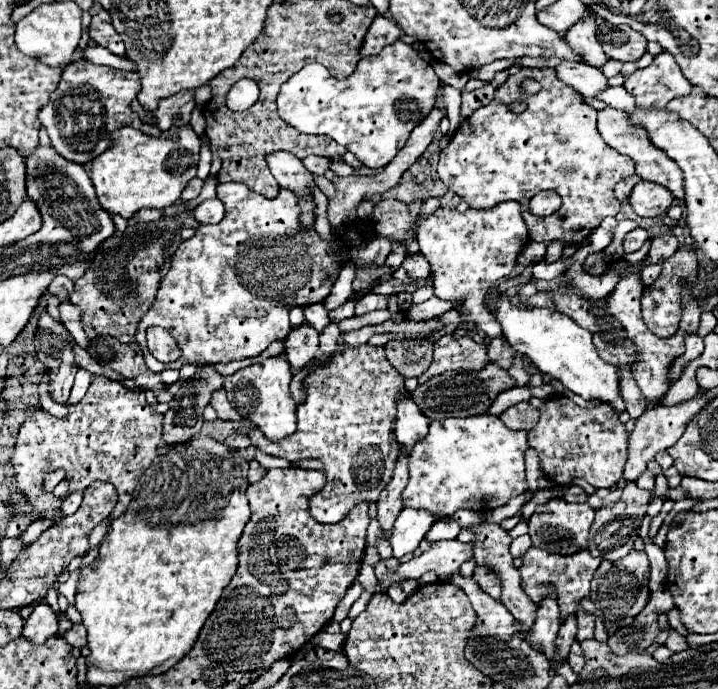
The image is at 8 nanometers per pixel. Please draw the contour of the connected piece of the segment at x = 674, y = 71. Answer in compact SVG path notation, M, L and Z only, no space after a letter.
M669 52L657 54L647 68L635 70L623 86L635 96L641 110L665 108L669 100L685 96L693 88Z

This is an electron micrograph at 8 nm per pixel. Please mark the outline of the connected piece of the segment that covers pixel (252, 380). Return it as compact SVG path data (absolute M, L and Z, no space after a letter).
M281 352L277 356L265 358L261 364L251 364L251 366L239 370L237 374L227 376L223 388L225 388L227 398L233 404L233 408L243 418L253 420L253 424L257 424L257 428L261 428L261 432L269 440L275 442L279 438L285 438L285 436L293 434L293 430L297 430L295 402L289 398L291 378L293 378L291 366L285 358L285 352Z

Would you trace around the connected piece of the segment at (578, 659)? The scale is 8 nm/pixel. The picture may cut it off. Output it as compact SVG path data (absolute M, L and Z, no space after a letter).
M577 640L571 644L571 652L569 652L567 662L569 662L569 666L573 668L573 672L579 672L581 666L583 666L583 652L581 652L581 646L579 646Z

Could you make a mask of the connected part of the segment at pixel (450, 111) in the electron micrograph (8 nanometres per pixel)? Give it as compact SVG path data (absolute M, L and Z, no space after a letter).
M441 84L441 100L443 100L443 108L447 118L451 120L451 130L455 130L459 126L459 108L461 108L461 92L457 92L455 88L451 88L449 84Z

